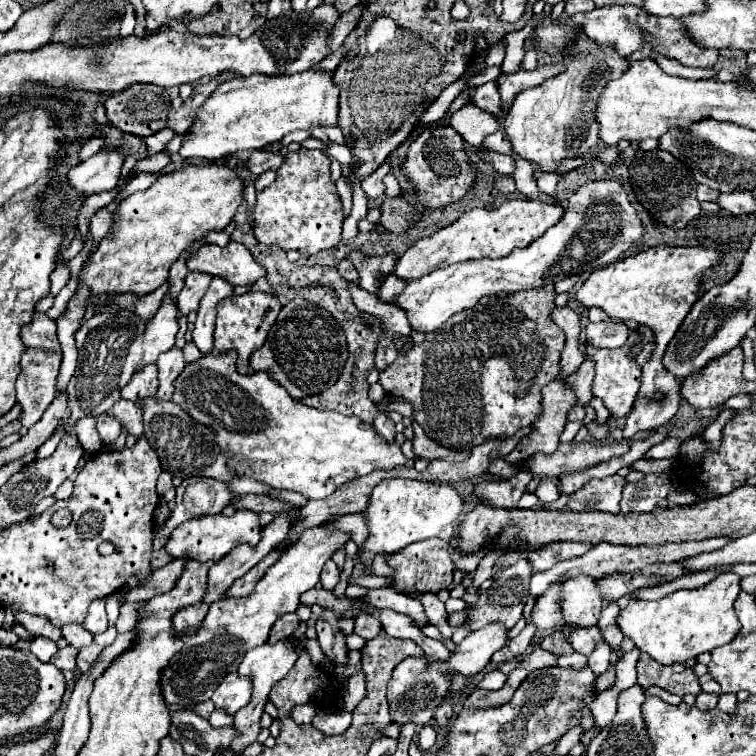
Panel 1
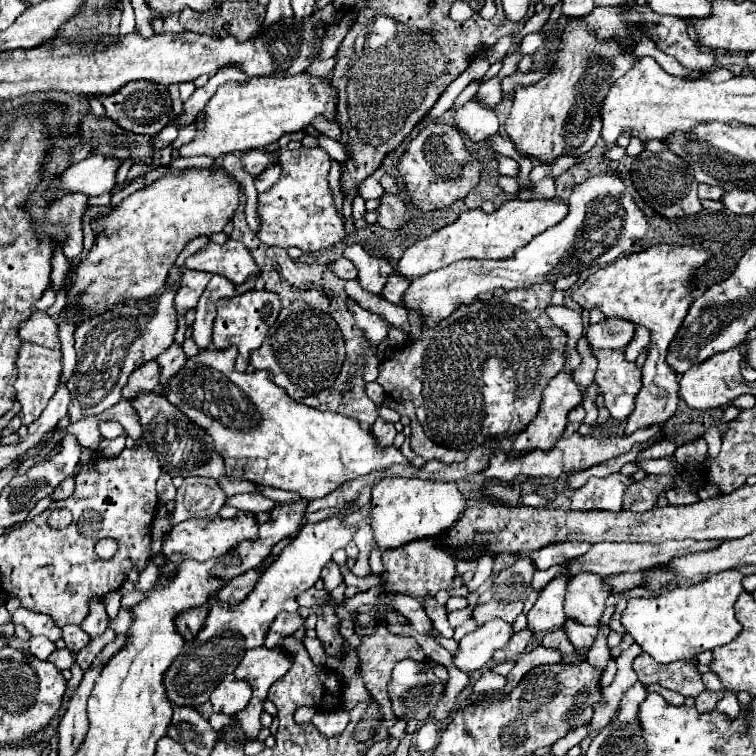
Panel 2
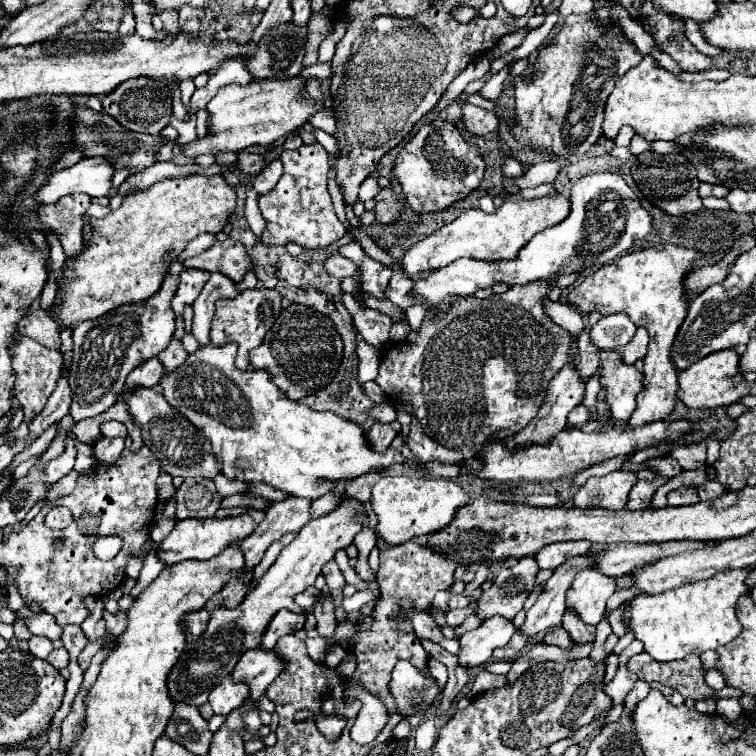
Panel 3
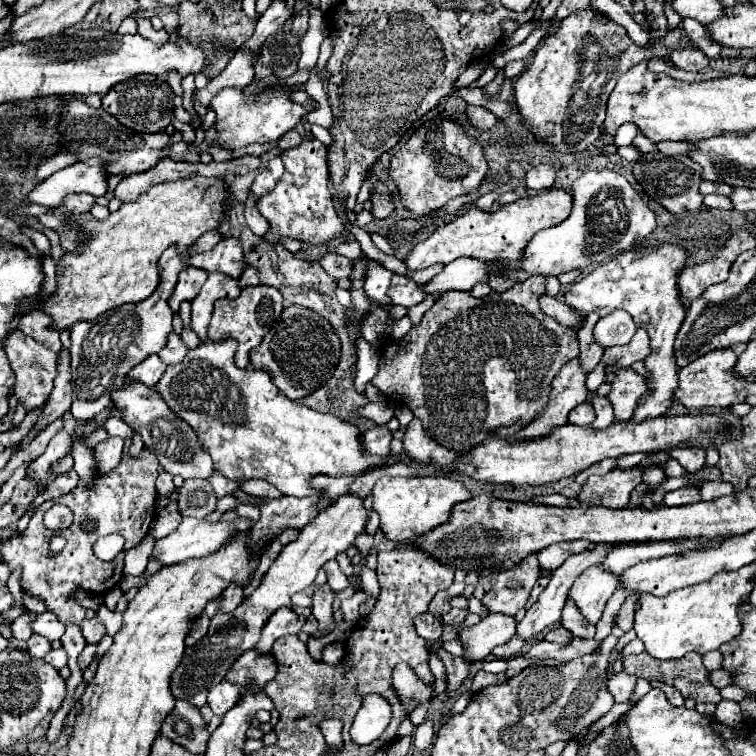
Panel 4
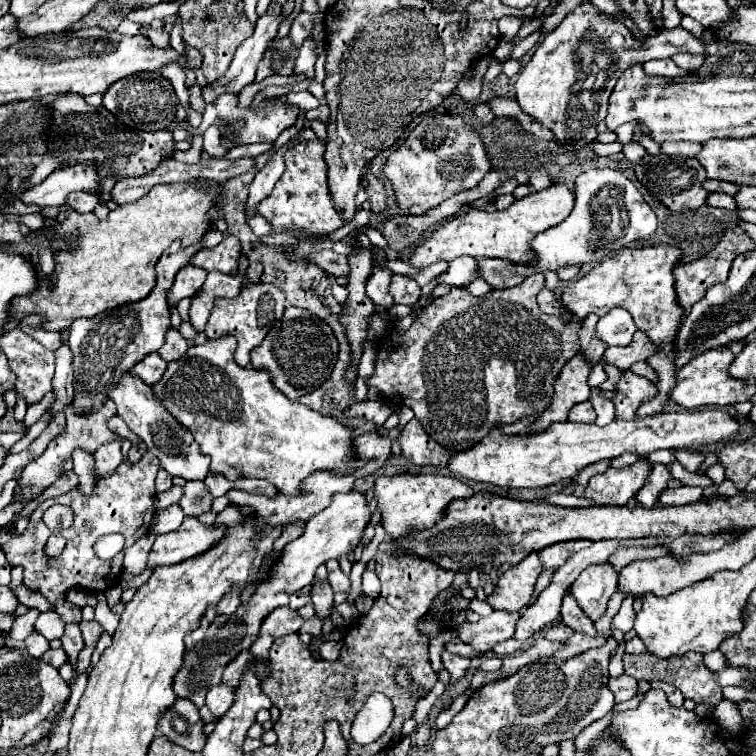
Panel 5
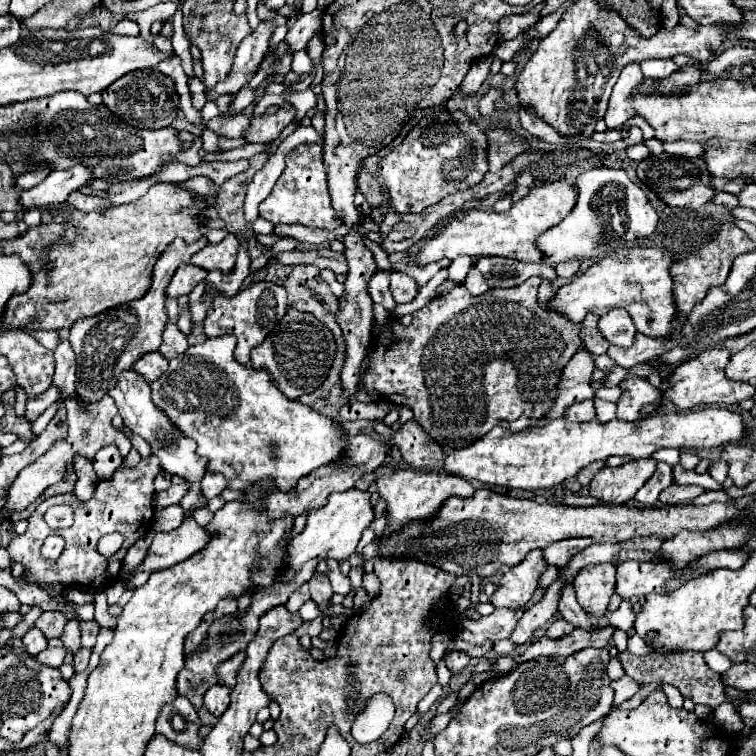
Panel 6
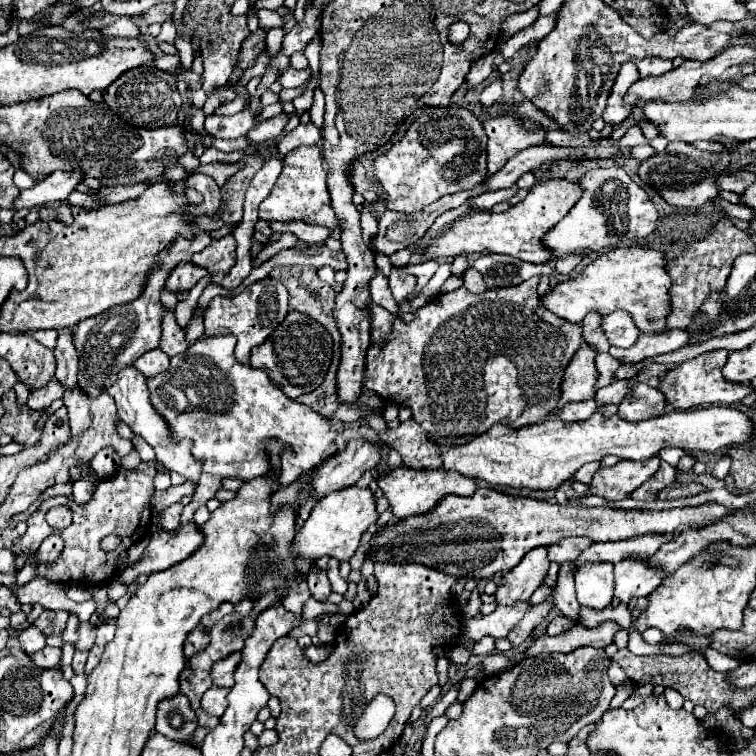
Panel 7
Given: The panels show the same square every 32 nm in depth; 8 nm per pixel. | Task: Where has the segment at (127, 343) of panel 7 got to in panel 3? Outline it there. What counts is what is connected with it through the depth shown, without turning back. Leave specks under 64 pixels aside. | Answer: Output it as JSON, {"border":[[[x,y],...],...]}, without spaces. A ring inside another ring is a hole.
{"border":[[[168,260],[168,274],[164,274],[164,284],[160,286],[160,292],[156,292],[156,296],[150,296],[148,302],[142,304],[124,304],[120,308],[114,308],[112,312],[106,312],[104,316],[96,318],[96,320],[88,320],[88,322],[80,322],[72,328],[72,340],[74,340],[74,348],[72,348],[72,366],[70,366],[70,388],[72,388],[72,408],[70,414],[76,422],[86,420],[86,418],[94,418],[98,414],[102,414],[104,410],[108,410],[116,400],[116,394],[120,394],[124,388],[124,380],[128,376],[130,370],[134,370],[136,366],[140,366],[144,360],[158,356],[160,350],[164,350],[174,334],[174,312],[170,308],[170,300],[178,288],[178,274],[184,270],[184,264],[180,260]]]}

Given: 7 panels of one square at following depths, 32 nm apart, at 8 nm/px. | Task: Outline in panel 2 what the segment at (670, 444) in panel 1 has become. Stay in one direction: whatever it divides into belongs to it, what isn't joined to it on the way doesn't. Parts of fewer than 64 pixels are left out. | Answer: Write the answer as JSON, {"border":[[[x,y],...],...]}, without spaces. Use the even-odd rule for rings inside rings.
{"border":[[[663,439],[653,444],[651,447],[648,447],[638,455],[636,462],[646,459],[673,457],[674,452],[677,448],[677,444],[673,439],[672,441],[670,440],[671,439]]]}

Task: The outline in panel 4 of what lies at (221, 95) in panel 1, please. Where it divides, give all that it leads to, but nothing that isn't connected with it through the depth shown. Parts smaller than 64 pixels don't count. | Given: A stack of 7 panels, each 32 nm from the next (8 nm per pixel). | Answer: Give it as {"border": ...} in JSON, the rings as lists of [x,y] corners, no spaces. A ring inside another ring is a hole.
{"border":[[[278,86],[274,92],[256,94],[248,100],[242,98],[240,88],[222,88],[210,106],[216,110],[216,128],[218,128],[218,144],[224,148],[240,148],[252,142],[276,142],[284,132],[294,128],[312,108],[304,108],[290,100],[290,92],[280,92]]]}

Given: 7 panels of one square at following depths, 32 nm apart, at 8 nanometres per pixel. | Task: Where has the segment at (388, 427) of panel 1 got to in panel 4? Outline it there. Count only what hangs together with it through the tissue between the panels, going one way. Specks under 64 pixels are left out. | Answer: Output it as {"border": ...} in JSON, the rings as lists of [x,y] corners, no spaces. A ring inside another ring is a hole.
{"border":[[[374,426],[372,430],[362,434],[362,448],[376,456],[388,456],[390,440],[392,440],[392,434],[386,426]]]}

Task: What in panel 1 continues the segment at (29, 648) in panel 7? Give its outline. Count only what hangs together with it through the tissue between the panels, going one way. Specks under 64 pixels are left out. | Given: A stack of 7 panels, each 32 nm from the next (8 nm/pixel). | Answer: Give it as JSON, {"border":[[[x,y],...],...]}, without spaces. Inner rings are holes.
{"border":[[[38,636],[38,638],[30,640],[30,652],[42,662],[50,662],[50,658],[56,654],[56,650],[58,650],[56,644],[52,640],[48,640],[48,638]]]}

